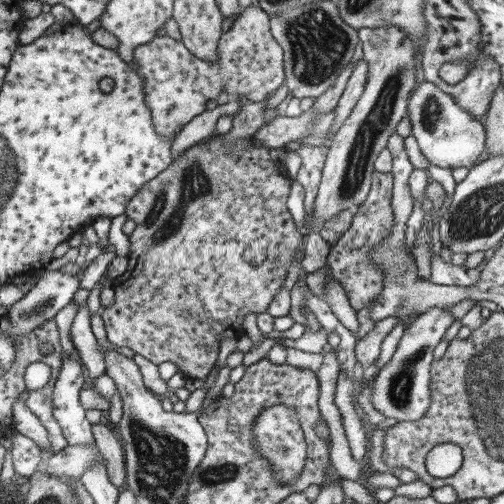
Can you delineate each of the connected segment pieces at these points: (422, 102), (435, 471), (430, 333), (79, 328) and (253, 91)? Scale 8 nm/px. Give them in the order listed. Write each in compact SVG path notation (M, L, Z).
M425 80L409 95L406 114L412 124L411 135L416 139L422 154L434 166L448 170L462 167L470 169L480 160L486 144L484 118L476 119L470 111L458 105L451 94Z
M454 443L436 444L426 454L425 465L434 480L448 478L458 472L463 462L461 447Z
M432 308L406 330L392 360L376 373L370 382L372 405L384 414L385 418L394 418L402 424L410 424L423 418L432 402L430 379L433 349L440 344L455 317L448 308Z
M84 288L76 291L73 302L79 304L81 308L76 318L74 318L71 336L78 359L90 373L90 378L94 380L96 377L105 374L107 365L105 354L103 354L103 350L101 350L91 330L88 308L89 292Z
M258 6L241 10L230 29L219 38L216 62L196 58L182 40L168 35L156 36L148 44L136 46L131 64L144 80L144 101L152 113L156 133L174 138L221 91L228 91L232 98L242 95L254 102L270 98L284 83L285 74L284 51L272 36L269 22L269 14Z

